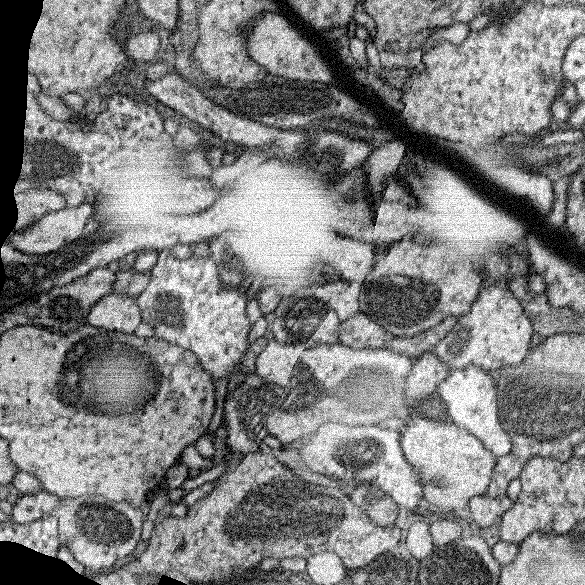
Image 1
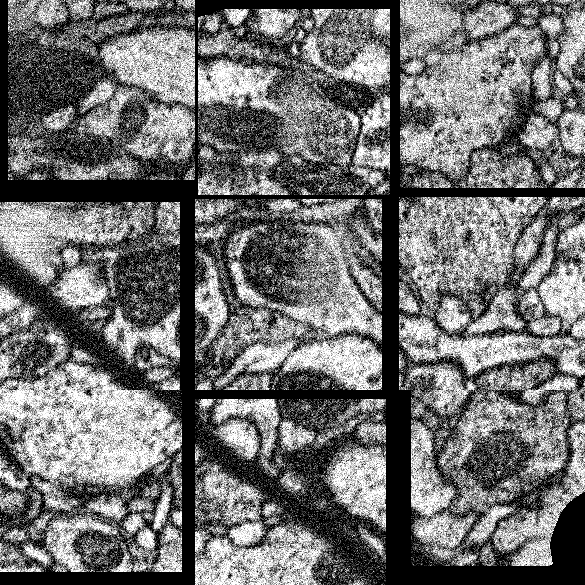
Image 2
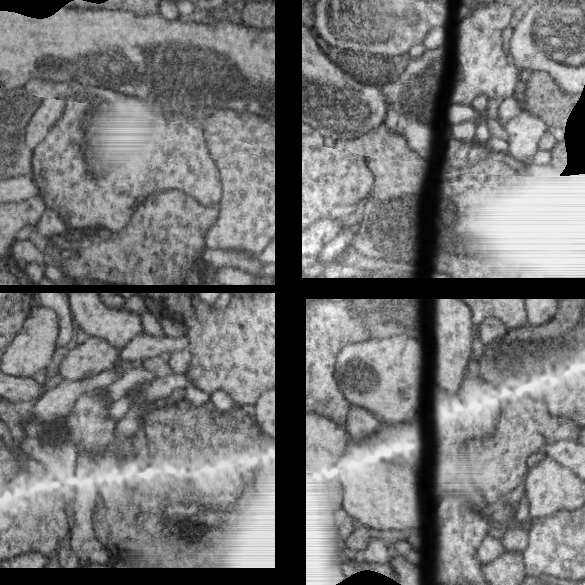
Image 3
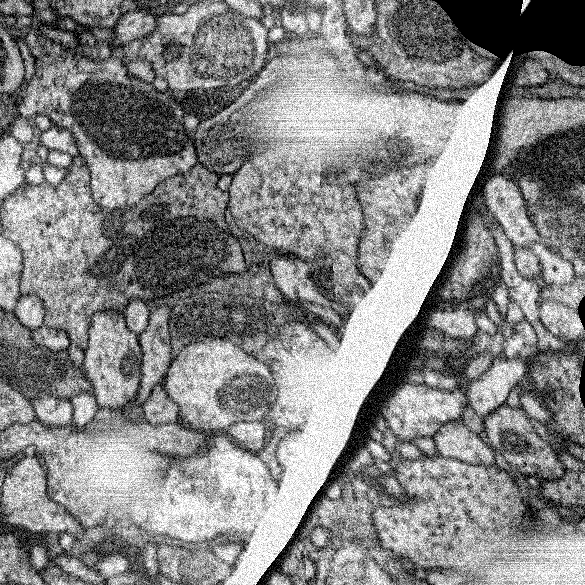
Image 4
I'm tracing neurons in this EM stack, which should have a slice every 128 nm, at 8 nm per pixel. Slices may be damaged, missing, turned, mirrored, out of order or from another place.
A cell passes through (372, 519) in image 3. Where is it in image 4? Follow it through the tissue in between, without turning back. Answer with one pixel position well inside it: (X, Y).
(228, 491)

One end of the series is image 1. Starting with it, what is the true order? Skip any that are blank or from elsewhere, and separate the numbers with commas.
1, 2, 4, 3

